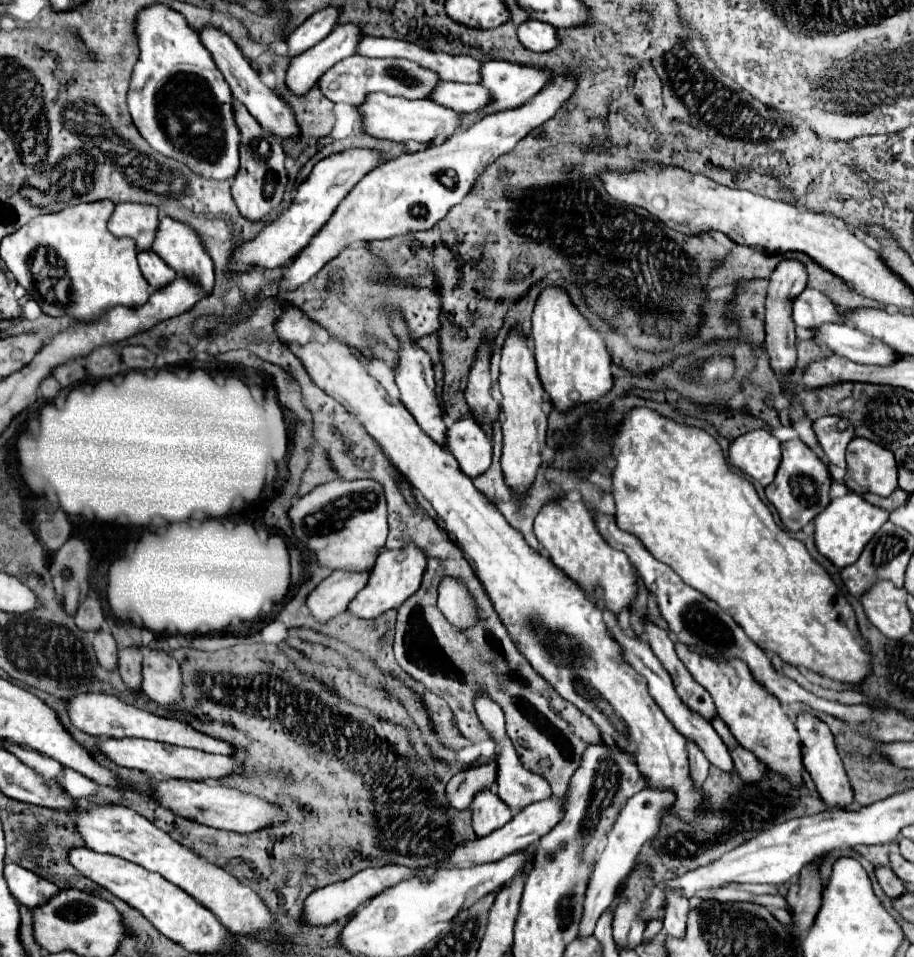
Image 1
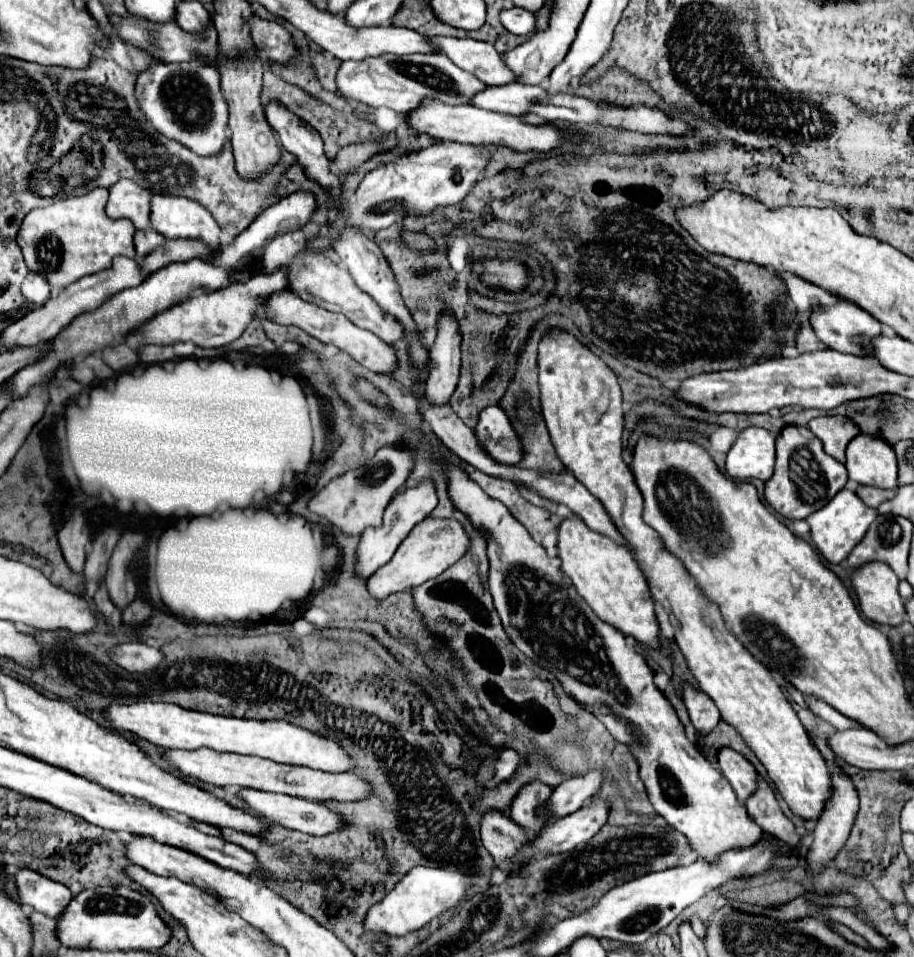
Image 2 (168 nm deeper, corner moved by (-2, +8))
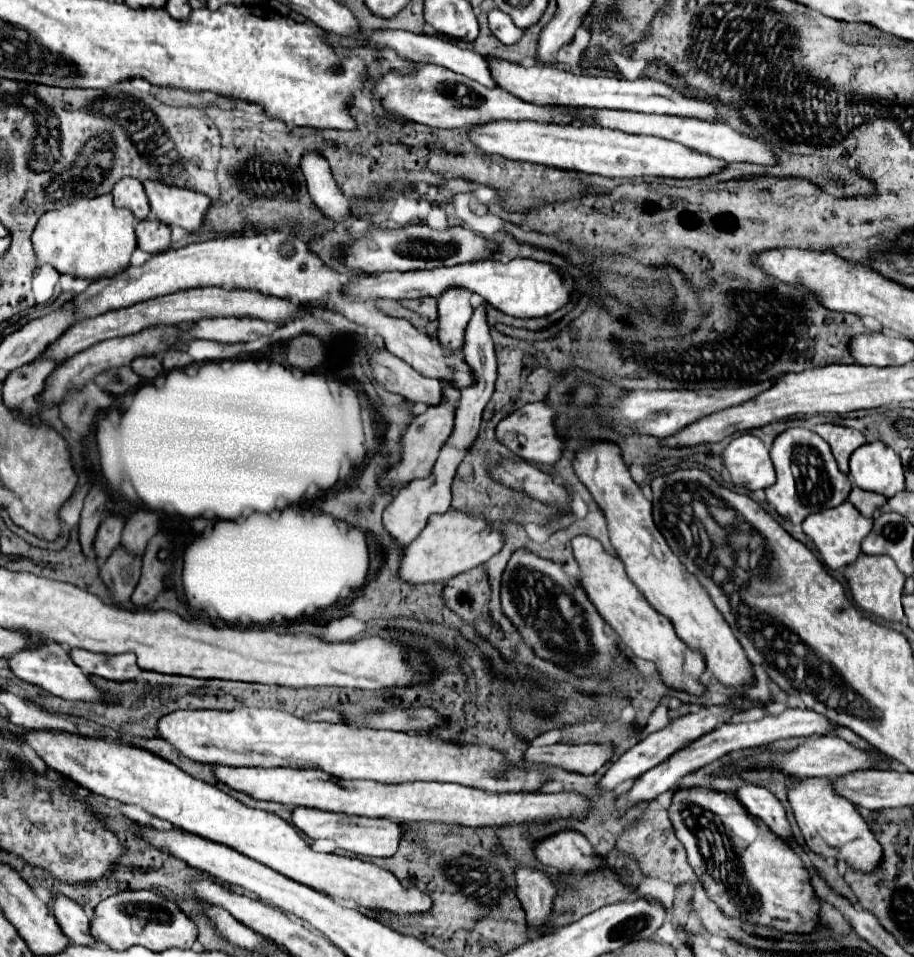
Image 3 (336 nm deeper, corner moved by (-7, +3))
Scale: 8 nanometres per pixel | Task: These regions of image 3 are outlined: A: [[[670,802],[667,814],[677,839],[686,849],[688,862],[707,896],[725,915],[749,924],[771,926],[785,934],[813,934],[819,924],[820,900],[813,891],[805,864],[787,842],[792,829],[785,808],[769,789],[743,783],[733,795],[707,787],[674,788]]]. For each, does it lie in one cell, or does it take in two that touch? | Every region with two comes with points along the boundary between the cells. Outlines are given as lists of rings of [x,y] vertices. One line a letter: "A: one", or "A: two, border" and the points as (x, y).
A: two, border (734, 794), (736, 799), (751, 814), (759, 818), (772, 832), (786, 841)

